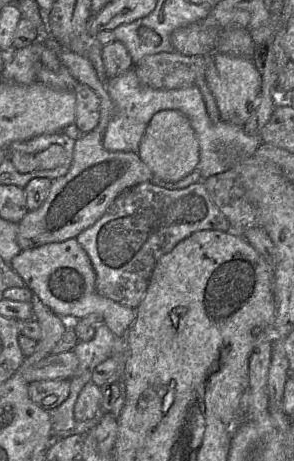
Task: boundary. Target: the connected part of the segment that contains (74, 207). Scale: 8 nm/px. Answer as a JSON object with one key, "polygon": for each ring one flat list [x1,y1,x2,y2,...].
{"polygon":[[67,49,59,50,56,55,72,77,97,94,100,99,100,120,92,131,82,134,76,140,69,171,52,181,44,203,38,209,28,211,18,223,17,243,21,250,76,238,101,218,124,190,149,182,154,177,137,152,108,151,104,148,104,135,113,116,113,101,105,82,99,78,91,62]]}

